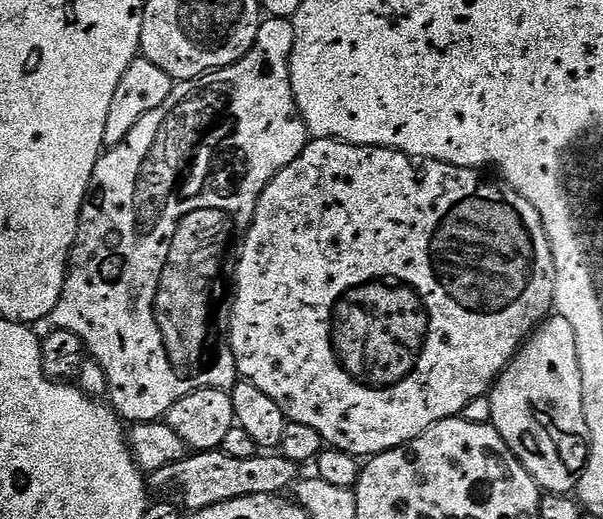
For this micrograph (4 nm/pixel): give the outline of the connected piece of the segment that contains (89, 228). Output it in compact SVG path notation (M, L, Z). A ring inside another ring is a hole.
M263 17L260 28L256 32L256 44L252 44L252 48L239 62L223 70L213 70L211 74L206 74L203 78L193 78L187 82L177 83L168 96L168 100L164 100L164 104L160 104L160 108L145 114L136 124L136 128L132 128L132 132L128 132L128 136L124 136L124 140L120 140L120 144L109 147L98 158L96 168L92 172L90 191L86 193L86 199L78 217L78 231L74 237L74 247L70 250L70 261L66 268L66 283L62 289L60 300L50 317L55 321L57 329L66 329L82 338L89 357L98 362L100 368L104 368L104 376L108 376L108 388L110 389L109 405L114 413L127 423L157 422L165 419L166 413L170 411L172 404L176 404L176 400L197 390L225 390L229 392L233 390L235 382L239 381L240 375L236 368L236 360L228 354L220 356L218 368L214 368L210 372L204 372L204 370L196 372L196 362L194 362L194 370L192 372L188 370L188 374L184 370L184 378L180 378L172 366L166 340L164 340L164 350L160 350L158 328L150 328L150 314L156 322L156 318L158 318L156 312L160 308L154 306L154 302L158 302L154 298L158 298L160 292L166 296L158 304L166 304L166 298L170 294L170 298L178 298L178 304L176 304L178 312L188 314L188 310L190 310L190 314L192 314L194 312L192 308L200 304L200 276L210 278L212 274L234 274L242 242L246 239L247 232L250 231L250 225L256 212L256 204L260 200L264 188L281 170L288 168L288 164L292 164L292 160L296 160L296 156L300 156L300 152L304 152L308 141L306 121L298 110L290 83L290 57L295 40L296 32L291 19Z

